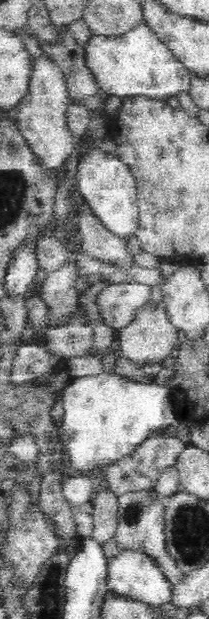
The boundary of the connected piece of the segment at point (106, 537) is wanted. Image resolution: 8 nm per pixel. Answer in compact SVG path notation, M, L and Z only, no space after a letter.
M111 489L99 490L92 497L94 518L93 541L101 545L113 543L116 535L118 494Z

